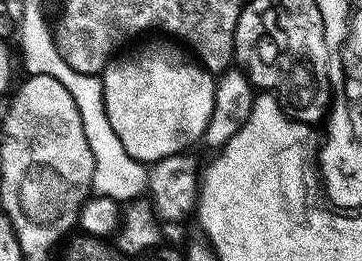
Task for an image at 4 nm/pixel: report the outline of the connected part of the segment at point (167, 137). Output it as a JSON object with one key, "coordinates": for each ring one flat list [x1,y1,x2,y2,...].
{"coordinates":[[123,55,111,62,109,112,112,127,117,129,127,153,140,163,152,165,167,157,184,154,196,142,204,140,211,114,214,113,216,78,204,68,191,65,185,65,181,55]]}

